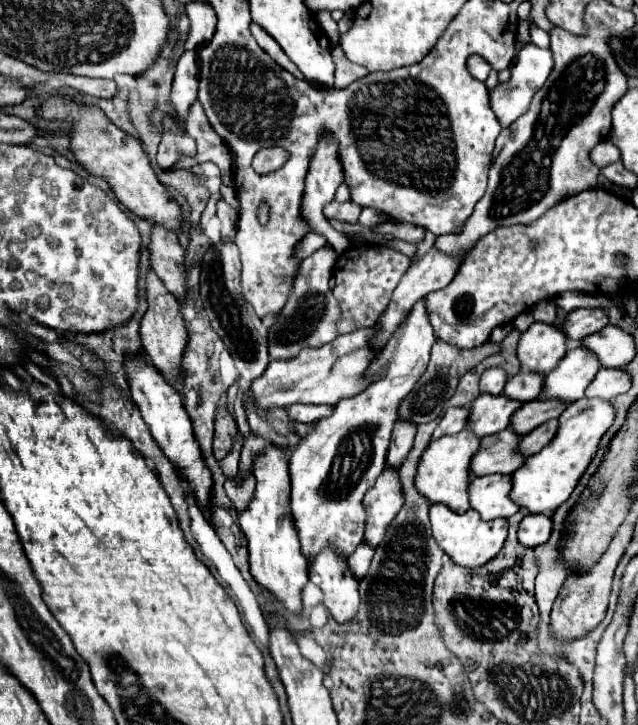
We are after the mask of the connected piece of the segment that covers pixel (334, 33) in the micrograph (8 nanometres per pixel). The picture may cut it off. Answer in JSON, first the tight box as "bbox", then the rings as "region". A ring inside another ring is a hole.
{"bbox":[317,11,340,46],"region":[[[321,11],[317,14],[317,21],[320,28],[328,37],[332,46],[337,46],[340,39],[340,32],[338,30],[337,22],[332,18],[329,11]]]}

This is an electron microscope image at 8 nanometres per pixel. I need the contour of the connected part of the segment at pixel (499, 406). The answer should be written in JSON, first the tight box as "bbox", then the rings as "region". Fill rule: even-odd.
{"bbox":[468,395,522,437],"region":[[[480,395],[472,401],[470,405],[470,415],[468,415],[468,431],[472,431],[476,437],[486,437],[494,435],[502,429],[508,427],[508,421],[512,413],[520,407],[522,403],[506,399],[504,395]]]}

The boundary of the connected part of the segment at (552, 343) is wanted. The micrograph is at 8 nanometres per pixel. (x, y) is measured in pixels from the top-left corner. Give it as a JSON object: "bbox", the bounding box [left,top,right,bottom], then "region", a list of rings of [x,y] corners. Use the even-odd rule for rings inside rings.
{"bbox":[516,323,566,375],"region":[[[532,323],[518,341],[516,357],[522,369],[546,375],[566,355],[566,337],[546,323]]]}

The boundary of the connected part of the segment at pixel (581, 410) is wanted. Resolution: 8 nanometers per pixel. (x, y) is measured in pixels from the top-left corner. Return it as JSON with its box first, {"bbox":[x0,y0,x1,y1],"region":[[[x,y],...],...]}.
{"bbox":[510,397,614,515],"region":[[[584,397],[568,405],[558,419],[558,431],[552,443],[548,443],[548,447],[544,447],[536,455],[524,459],[526,463],[512,473],[510,499],[520,507],[524,507],[528,513],[550,515],[558,505],[562,505],[570,497],[580,475],[584,473],[592,455],[596,453],[600,437],[612,425],[612,419],[614,419],[614,407],[610,401]]]}

